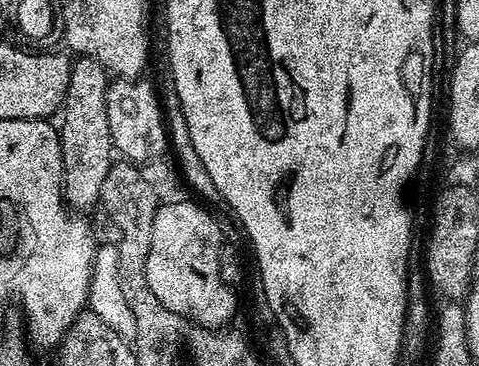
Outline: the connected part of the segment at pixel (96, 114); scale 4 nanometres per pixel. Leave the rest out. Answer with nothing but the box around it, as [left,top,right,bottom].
[58,56,113,214]

